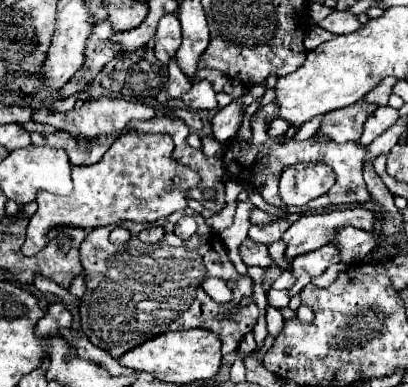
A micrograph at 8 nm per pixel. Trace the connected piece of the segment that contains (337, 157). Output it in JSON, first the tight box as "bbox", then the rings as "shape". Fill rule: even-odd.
{"bbox":[222,102,372,215],"shape":[[[274,102],[258,109],[250,119],[252,137],[248,141],[244,141],[240,137],[234,137],[234,141],[224,145],[222,165],[224,165],[226,173],[230,175],[230,179],[254,187],[266,203],[270,203],[274,207],[280,207],[290,215],[312,213],[312,211],[318,211],[318,209],[324,209],[324,207],[330,207],[330,205],[350,205],[350,203],[364,205],[364,203],[372,201],[370,193],[366,189],[366,183],[362,179],[362,163],[364,163],[364,157],[366,157],[366,147],[358,145],[358,141],[354,141],[354,143],[334,143],[334,141],[330,141],[322,135],[314,135],[306,141],[296,141],[294,137],[286,137],[286,135],[270,137],[268,135],[268,117],[276,115],[278,111],[279,106]],[[296,163],[324,163],[324,165],[334,169],[336,183],[330,187],[328,193],[320,195],[312,203],[308,203],[304,207],[288,207],[288,205],[282,203],[282,199],[278,195],[278,181],[280,181],[282,171],[290,165],[296,165]]]}

